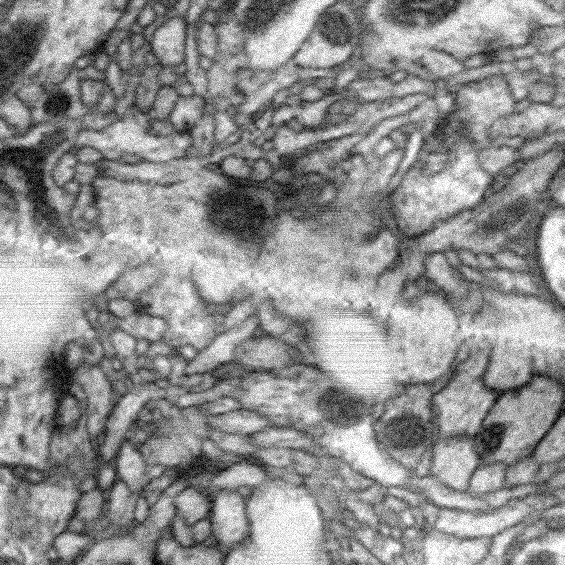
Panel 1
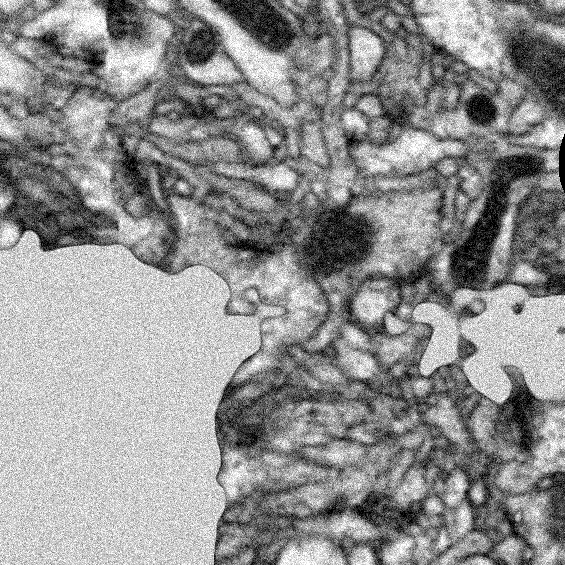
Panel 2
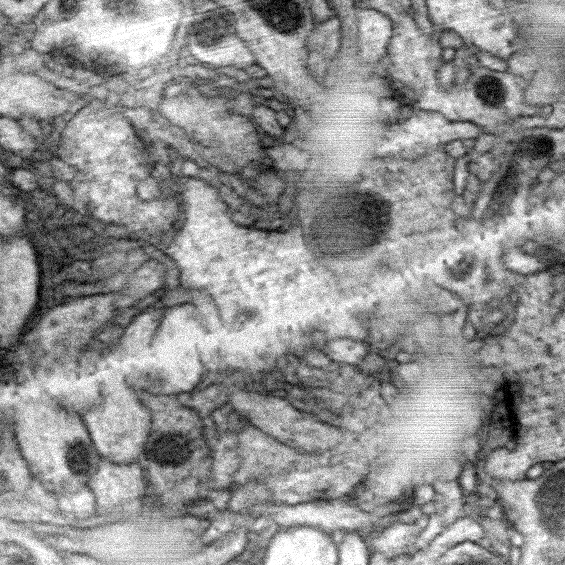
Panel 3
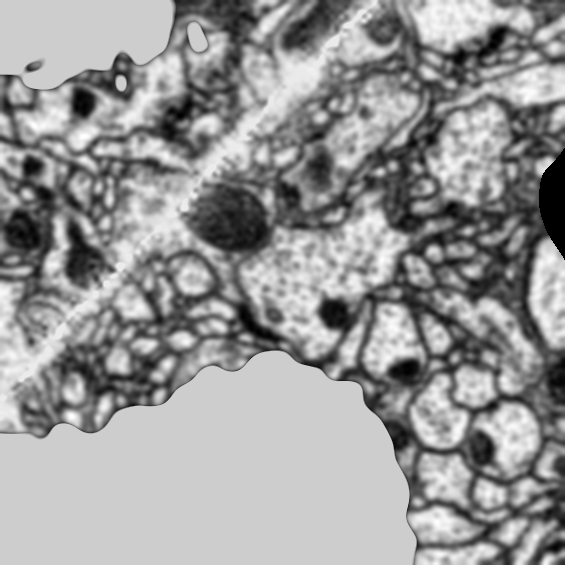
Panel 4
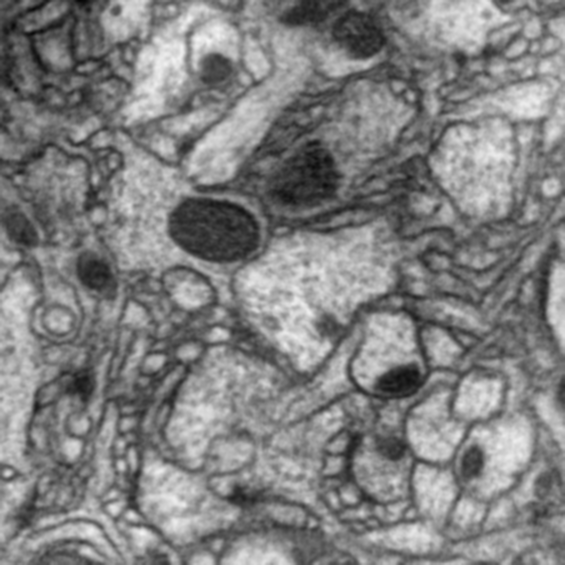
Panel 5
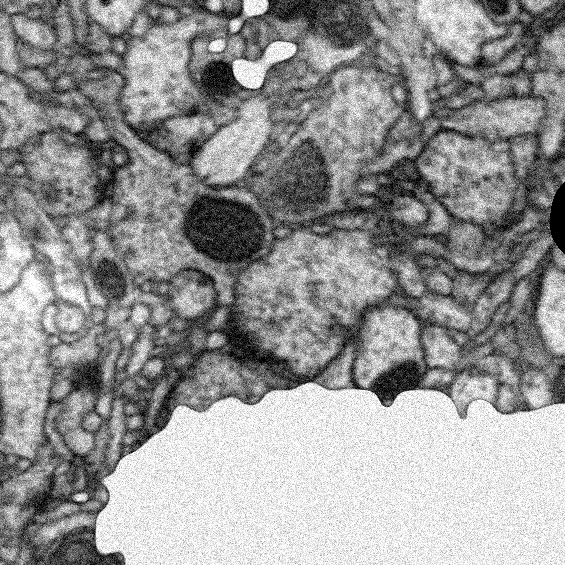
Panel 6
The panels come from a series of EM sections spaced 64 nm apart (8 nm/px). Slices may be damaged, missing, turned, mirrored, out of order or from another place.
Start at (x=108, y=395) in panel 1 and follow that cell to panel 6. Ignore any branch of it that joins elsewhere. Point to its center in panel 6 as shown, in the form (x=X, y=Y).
(x=93, y=420)

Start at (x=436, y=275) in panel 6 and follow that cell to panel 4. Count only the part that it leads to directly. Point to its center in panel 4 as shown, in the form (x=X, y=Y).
(x=449, y=276)

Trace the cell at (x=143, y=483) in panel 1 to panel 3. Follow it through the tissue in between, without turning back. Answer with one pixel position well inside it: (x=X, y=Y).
(x=450, y=470)

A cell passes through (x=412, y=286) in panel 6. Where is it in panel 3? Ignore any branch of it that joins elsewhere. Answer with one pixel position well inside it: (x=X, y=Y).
(x=148, y=279)

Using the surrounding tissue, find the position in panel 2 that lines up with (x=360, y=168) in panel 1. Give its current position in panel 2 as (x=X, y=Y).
(x=207, y=208)

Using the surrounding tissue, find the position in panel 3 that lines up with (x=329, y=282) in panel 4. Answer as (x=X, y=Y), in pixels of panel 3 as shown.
(x=248, y=287)

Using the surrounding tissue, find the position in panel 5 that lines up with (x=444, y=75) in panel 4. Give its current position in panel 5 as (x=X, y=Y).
(x=444, y=84)

